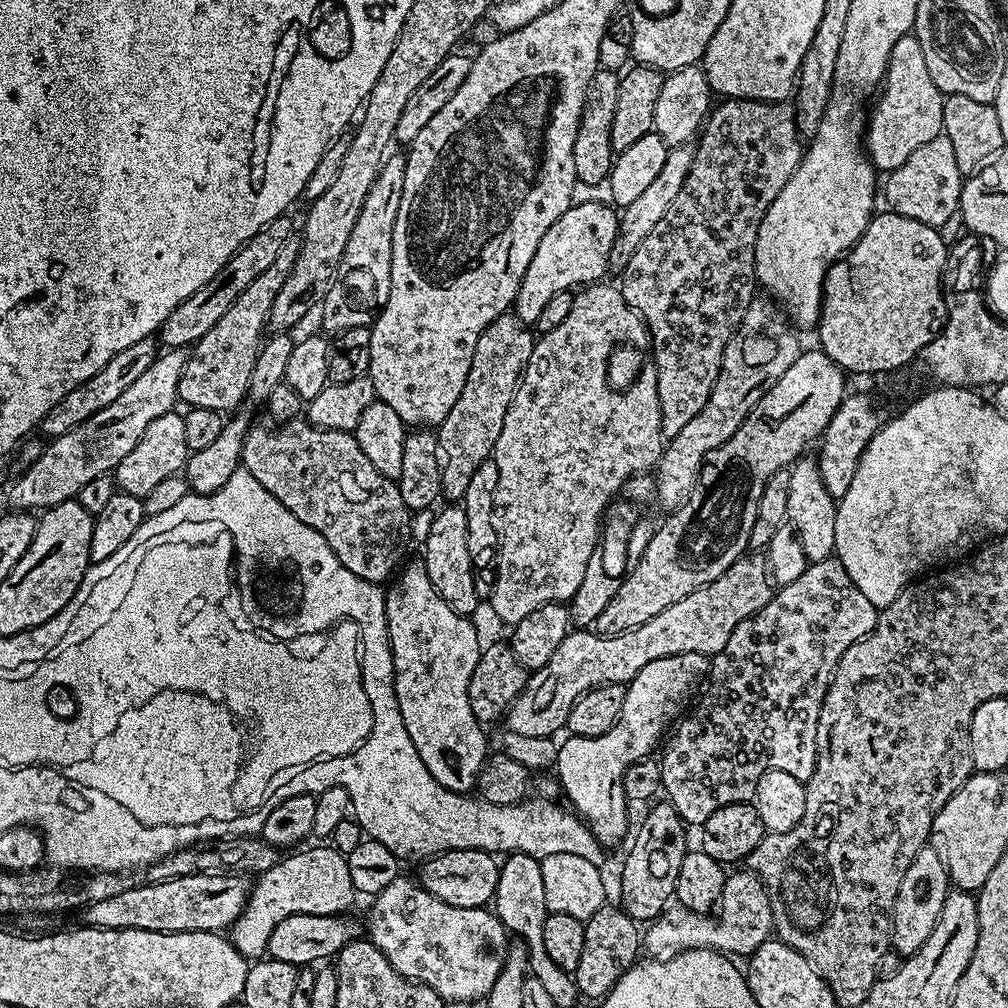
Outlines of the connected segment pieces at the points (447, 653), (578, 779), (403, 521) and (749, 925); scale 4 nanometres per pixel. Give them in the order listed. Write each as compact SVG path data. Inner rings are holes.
M423 559L410 560L399 569L398 575L391 581L392 589L387 589L384 598L394 654L398 710L402 710L402 722L406 722L410 742L414 742L414 750L418 750L418 758L426 762L426 770L434 774L434 782L446 786L446 790L451 792L468 794L477 787L484 761L490 755L488 740L484 737L485 729L474 718L468 697L470 674L474 674L474 666L478 666L482 639L469 617L458 615L446 606L446 602L442 602L438 590L434 590L434 582L430 582L430 574L426 574Z
M674 654L670 658L658 658L650 662L650 666L642 666L642 670L628 681L622 710L606 734L569 735L568 741L559 745L554 773L573 804L571 807L576 816L587 824L597 842L606 849L612 850L615 844L622 843L628 832L630 801L624 797L626 770L630 770L634 762L649 759L655 753L652 751L656 743L658 748L669 729L685 715L686 709L701 691L709 671L709 657L702 654Z
M304 418L272 428L256 427L244 435L243 468L298 522L318 530L350 574L383 585L401 567L412 536L414 516L402 502L399 483L383 476L362 454L353 433L314 428Z
M732 870L725 875L722 894L718 901L718 911L712 914L684 914L681 920L664 920L660 918L651 925L652 928L643 933L642 948L647 955L652 958L667 958L676 956L680 952L685 952L691 948L713 948L715 952L731 954L733 957L741 956L747 958L751 956L762 942L766 942L773 935L772 907L768 892L764 888L764 883L755 874L747 870Z

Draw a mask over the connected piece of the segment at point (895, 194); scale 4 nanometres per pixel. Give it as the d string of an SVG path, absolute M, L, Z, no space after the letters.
M946 135L935 136L930 138L930 142L918 146L918 150L914 150L914 154L910 154L910 158L906 158L906 162L902 162L902 166L887 173L885 180L888 181L885 184L883 181L882 196L883 199L884 196L888 199L887 207L900 216L914 218L914 222L922 222L926 226L940 230L943 229L943 224L951 222L952 215L955 217L960 211L962 177L958 170L958 162L954 158L954 146Z

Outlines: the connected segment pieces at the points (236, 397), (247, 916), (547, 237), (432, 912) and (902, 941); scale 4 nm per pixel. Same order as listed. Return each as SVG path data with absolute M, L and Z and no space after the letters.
M288 239L275 255L274 262L234 299L234 304L226 310L217 324L191 345L188 361L182 370L182 376L178 378L176 390L177 397L181 401L185 400L185 405L228 414L245 403L250 374L266 336L270 306L274 306L274 297L278 295L278 290L282 290L286 278L290 278L290 270L294 270L294 262L299 253L300 240Z
M314 845L318 846L281 857L279 863L255 879L247 904L228 934L232 945L245 958L261 959L267 953L275 927L285 918L304 913L335 916L349 911L356 891L350 879L347 857L331 845Z
M582 202L573 204L542 234L542 242L538 242L538 250L534 250L534 258L530 258L530 266L526 266L526 274L522 278L522 286L518 286L518 294L514 305L514 314L524 324L535 325L538 314L546 307L546 302L554 298L554 294L579 289L581 286L595 284L605 279L604 271L609 271L612 248L616 244L618 216L607 204Z
M407 875L397 876L386 890L382 890L371 901L372 909L368 912L368 928L366 924L367 939L372 941L382 954L408 980L414 980L417 984L425 984L430 990L438 993L445 1002L456 1001L466 1003L468 1001L483 1001L488 991L494 986L498 974L502 970L504 961L510 951L510 939L504 924L483 908L459 908L442 902L442 898L434 898L425 888L421 888L415 879L407 880Z
M931 846L924 847L916 855L914 862L910 862L910 870L906 870L906 878L902 878L900 889L898 890L898 898L892 907L892 939L890 944L894 952L900 955L900 958L907 958L918 950L922 950L922 942L926 942L926 938L930 938L930 934L938 922L938 914L942 914L942 902L946 902L949 891L950 881L948 871L944 869L940 856L935 848Z

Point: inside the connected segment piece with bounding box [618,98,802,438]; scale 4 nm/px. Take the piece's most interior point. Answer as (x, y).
(692, 280)

